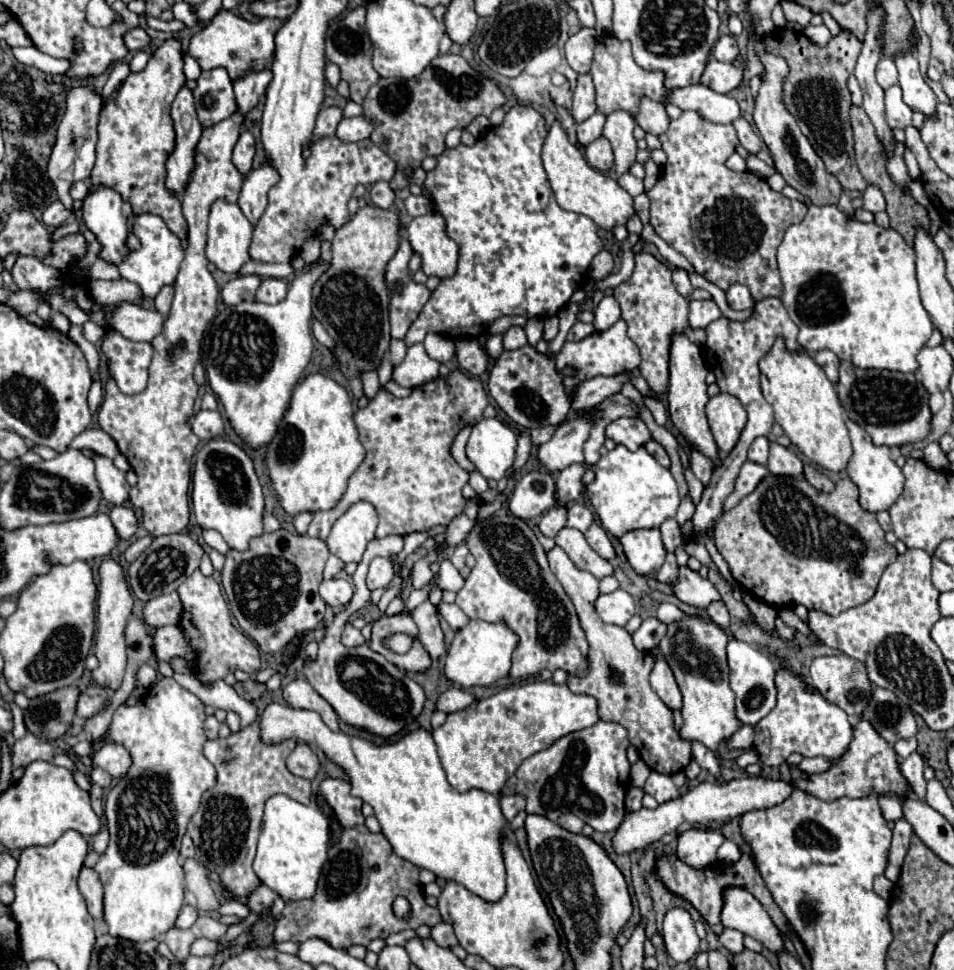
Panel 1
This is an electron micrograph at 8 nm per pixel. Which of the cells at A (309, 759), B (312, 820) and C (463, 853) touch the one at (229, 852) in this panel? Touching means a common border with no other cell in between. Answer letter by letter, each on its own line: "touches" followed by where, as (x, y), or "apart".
A: touches (290, 770)
B: touches (261, 825)
C: touches (272, 743)

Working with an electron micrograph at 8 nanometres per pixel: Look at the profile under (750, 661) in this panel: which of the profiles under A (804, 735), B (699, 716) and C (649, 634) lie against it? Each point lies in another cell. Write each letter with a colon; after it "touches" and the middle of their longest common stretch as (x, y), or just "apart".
A: touches (775, 701)
B: touches (729, 683)
C: apart

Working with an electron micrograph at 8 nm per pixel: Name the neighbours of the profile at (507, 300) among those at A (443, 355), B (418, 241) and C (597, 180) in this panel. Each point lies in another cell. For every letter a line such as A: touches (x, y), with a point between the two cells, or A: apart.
A: touches (439, 334)
B: touches (452, 239)
C: touches (554, 192)

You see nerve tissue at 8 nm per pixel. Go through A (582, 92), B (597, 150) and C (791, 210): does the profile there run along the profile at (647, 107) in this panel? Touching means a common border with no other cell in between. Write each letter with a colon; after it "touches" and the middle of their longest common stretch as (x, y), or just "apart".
A: apart
B: apart
C: touches (667, 128)

